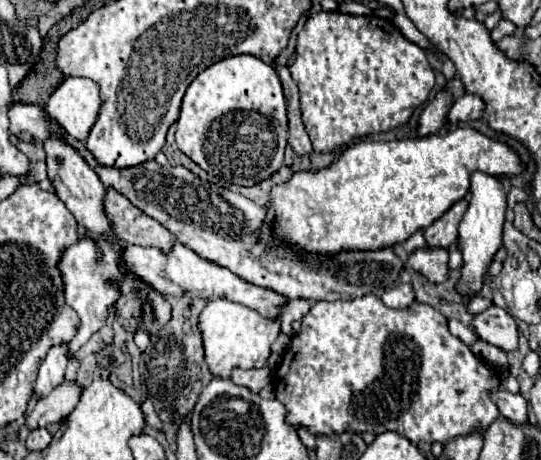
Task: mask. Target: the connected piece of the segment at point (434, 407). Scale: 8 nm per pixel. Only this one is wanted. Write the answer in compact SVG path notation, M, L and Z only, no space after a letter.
M368 294L368 296L362 296L362 298L354 298L350 302L346 302L346 300L316 302L310 308L310 312L302 318L302 328L300 328L298 336L292 338L290 346L282 354L282 360L280 360L278 368L274 370L274 392L276 392L276 398L286 406L286 412L288 412L286 414L286 422L292 424L292 426L294 424L302 424L314 436L318 436L318 434L334 434L334 432L356 432L356 434L372 432L372 434L382 434L386 430L392 430L392 432L398 432L400 436L408 438L412 444L418 444L418 442L442 442L444 444L452 436L472 432L472 428L476 428L476 426L480 428L480 432L484 432L488 428L488 424L496 416L500 416L496 404L488 396L488 392L492 388L500 388L500 374L498 374L498 370L490 368L486 362L476 358L464 342L454 338L448 332L446 318L436 308L414 300L408 308L392 310L392 308L386 308L382 304L382 300L378 296L374 296L374 294Z

